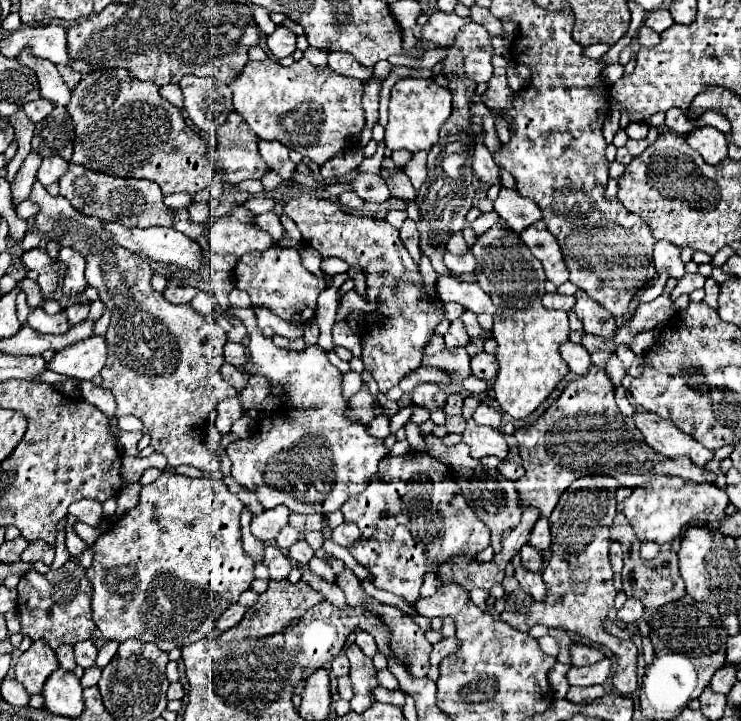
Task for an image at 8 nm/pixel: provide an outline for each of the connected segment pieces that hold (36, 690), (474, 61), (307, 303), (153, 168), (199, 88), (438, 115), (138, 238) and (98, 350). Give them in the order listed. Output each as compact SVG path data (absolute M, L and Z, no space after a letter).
M36 640L14 666L16 680L26 688L28 694L40 694L44 680L58 668L54 650L46 640Z
M468 22L456 34L456 44L464 56L464 74L476 84L492 78L492 42L490 34L482 24Z
M272 246L264 252L252 252L240 258L234 268L234 278L236 288L246 290L250 294L252 306L264 306L282 320L298 320L298 322L310 320L314 316L316 298L328 286L328 282L302 268L300 254L296 248L280 248L280 246Z
M104 68L84 74L80 84L72 90L72 100L66 104L74 122L74 154L72 164L86 166L96 172L106 172L122 178L146 178L160 184L162 194L186 192L196 194L210 186L216 166L208 160L208 146L198 134L188 128L180 110L158 94L158 86L152 82L134 80L124 68Z
M184 76L180 90L188 118L194 122L194 126L206 132L214 132L234 110L228 84L218 82L216 78Z
M404 78L398 80L390 94L390 120L386 126L386 146L390 150L430 150L438 140L440 126L448 120L452 112L452 96L448 88L438 86L434 80L418 80Z
M106 224L106 228L110 230L112 238L116 244L136 252L136 254L144 254L146 258L154 260L154 262L164 262L164 264L174 264L192 272L198 272L202 268L202 258L204 252L200 248L198 242L190 240L188 236L184 236L182 232L176 232L174 228L162 228L162 226L152 226L152 228L126 228L122 224Z
M92 336L88 340L68 346L66 350L56 352L52 362L48 362L48 370L54 370L68 378L92 380L104 368L106 358L108 344L104 336Z

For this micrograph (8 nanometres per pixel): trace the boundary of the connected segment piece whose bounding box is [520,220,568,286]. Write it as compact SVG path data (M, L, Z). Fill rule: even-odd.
M538 220L536 224L528 226L524 232L520 232L520 240L524 240L524 244L530 248L530 252L542 262L546 278L560 286L562 282L568 280L568 268L564 264L560 246L556 242L556 238L548 232L544 220Z

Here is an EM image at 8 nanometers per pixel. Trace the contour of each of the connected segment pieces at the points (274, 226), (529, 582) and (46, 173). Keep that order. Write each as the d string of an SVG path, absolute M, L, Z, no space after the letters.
M274 212L260 214L260 216L254 218L254 222L256 222L258 228L266 230L266 232L272 236L274 242L280 242L282 238L286 238L286 230L284 230L284 226L280 224L280 220L278 220L278 216L276 216Z
M522 566L516 568L516 580L520 582L520 588L532 596L532 600L536 602L544 602L544 596L546 596L546 584L542 580L542 574L540 572L528 572L524 570Z
M48 156L48 158L42 160L36 178L38 178L38 182L42 186L48 186L52 182L58 182L64 176L66 170L68 170L68 162L64 158L60 158L60 156Z

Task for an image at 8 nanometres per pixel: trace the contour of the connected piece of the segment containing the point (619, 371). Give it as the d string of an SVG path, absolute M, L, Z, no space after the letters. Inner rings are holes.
M615 354L608 360L605 370L610 380L612 380L612 384L614 384L614 386L620 386L622 379L626 375L626 371Z

